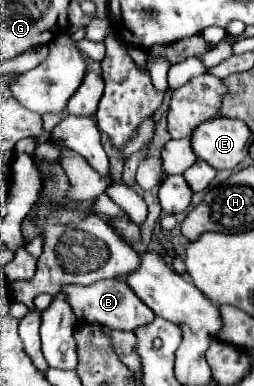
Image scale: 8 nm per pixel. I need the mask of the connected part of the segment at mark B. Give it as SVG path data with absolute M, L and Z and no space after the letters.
M108 279L108 281L98 281L92 285L62 285L60 293L64 293L66 301L70 303L76 319L86 321L86 323L100 323L100 325L108 325L110 329L124 329L124 331L132 331L136 329L136 325L148 325L148 321L154 319L154 313L148 305L144 305L136 293L124 285L124 281L116 281L116 279Z

